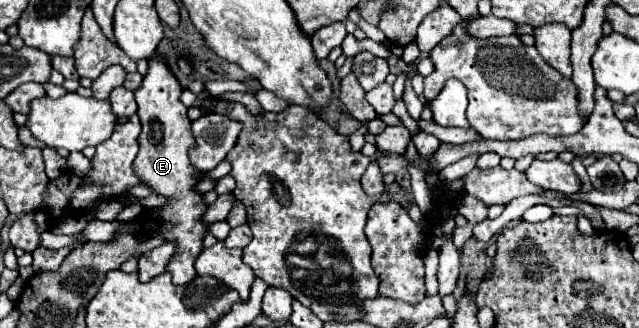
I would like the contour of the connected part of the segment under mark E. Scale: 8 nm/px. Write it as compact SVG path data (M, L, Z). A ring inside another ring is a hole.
M152 57L148 61L148 75L142 81L142 87L134 91L138 103L138 117L142 125L142 133L138 137L140 151L134 159L134 173L138 173L140 181L150 185L156 195L164 195L166 203L160 207L142 213L138 219L132 221L132 227L120 227L116 235L130 233L130 235L156 235L160 233L164 241L172 241L176 245L172 261L168 261L166 271L172 273L174 285L186 285L194 277L198 277L194 269L194 261L202 251L202 239L208 233L208 225L204 223L204 213L208 203L204 195L196 191L196 183L200 181L202 173L192 165L188 151L196 145L194 135L190 131L190 119L186 115L186 107L180 101L182 87L178 79L170 73L162 57Z

